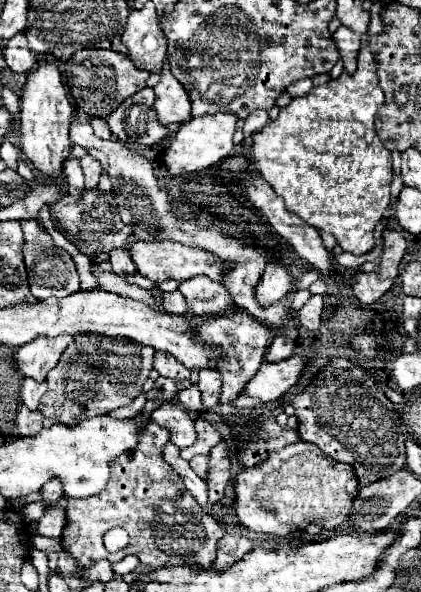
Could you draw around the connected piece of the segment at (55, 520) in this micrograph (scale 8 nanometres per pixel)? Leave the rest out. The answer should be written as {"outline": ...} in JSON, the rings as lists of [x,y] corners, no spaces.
{"outline":[[[51,506],[51,508],[47,508],[47,514],[43,516],[43,520],[37,524],[37,534],[49,536],[49,538],[61,538],[63,526],[65,526],[65,516],[63,516],[61,508]]]}

